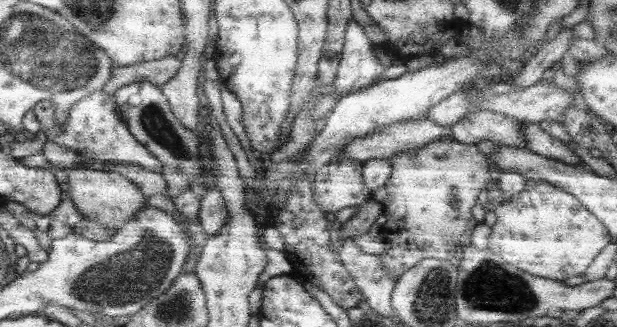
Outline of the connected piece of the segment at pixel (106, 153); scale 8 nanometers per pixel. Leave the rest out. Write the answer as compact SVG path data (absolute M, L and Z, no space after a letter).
M104 89L90 94L79 104L72 106L65 126L57 121L57 108L52 101L39 102L35 106L35 111L40 119L42 130L50 141L72 148L88 159L106 160L114 164L133 162L146 170L158 173L164 170L164 163L135 138L131 126L119 109L115 95L108 94Z

